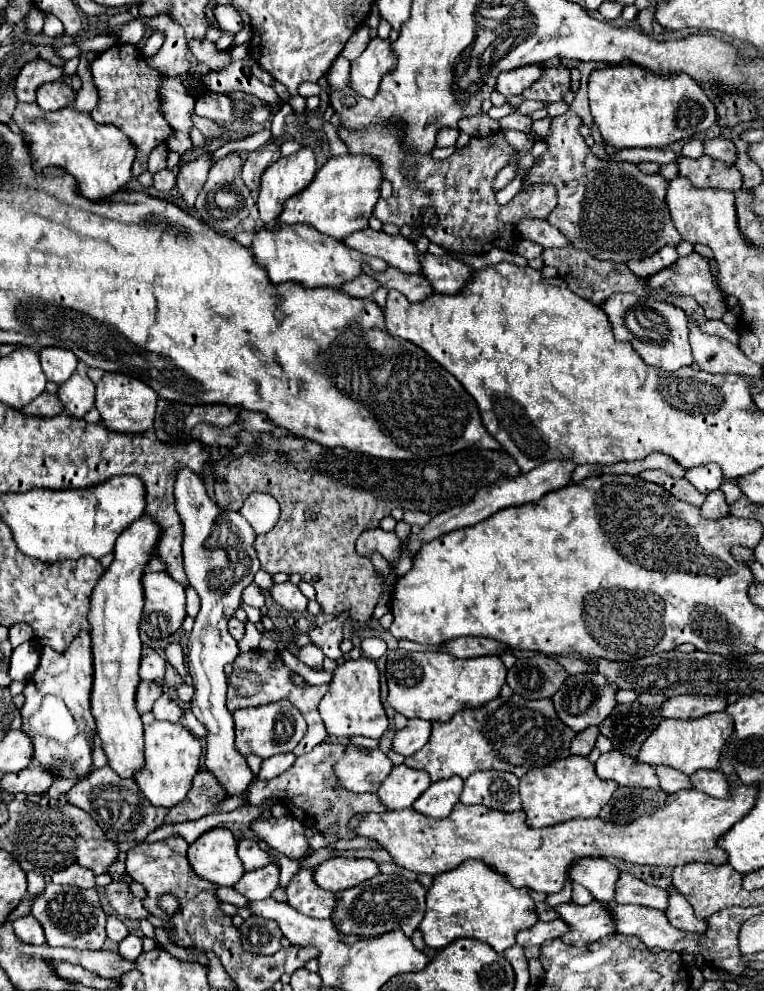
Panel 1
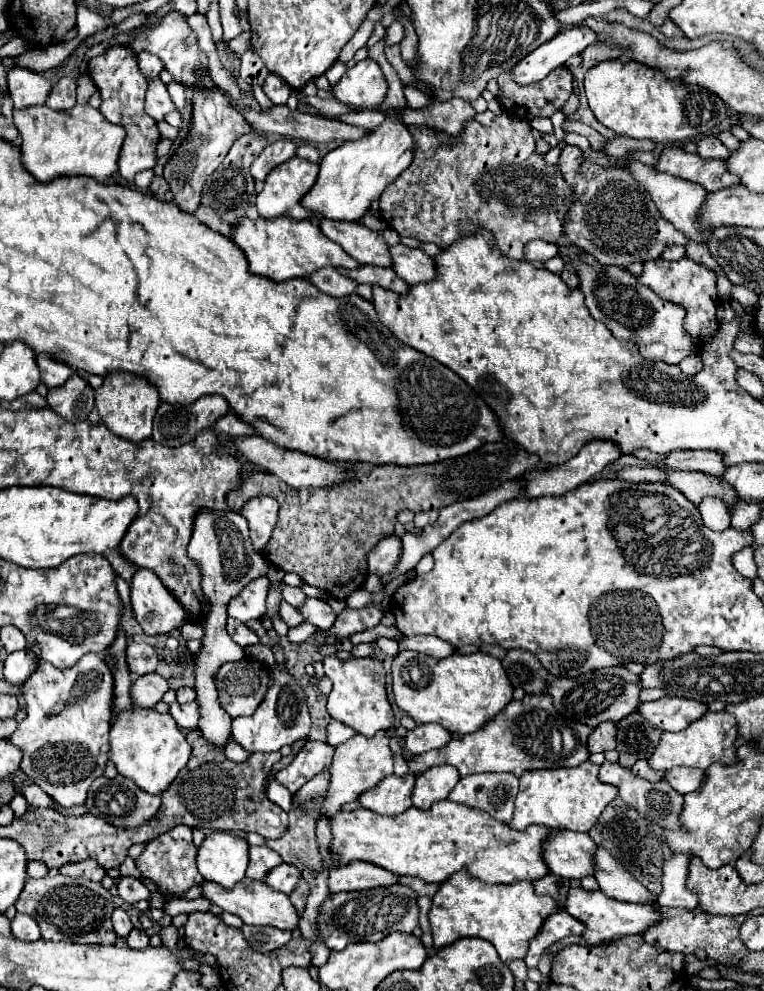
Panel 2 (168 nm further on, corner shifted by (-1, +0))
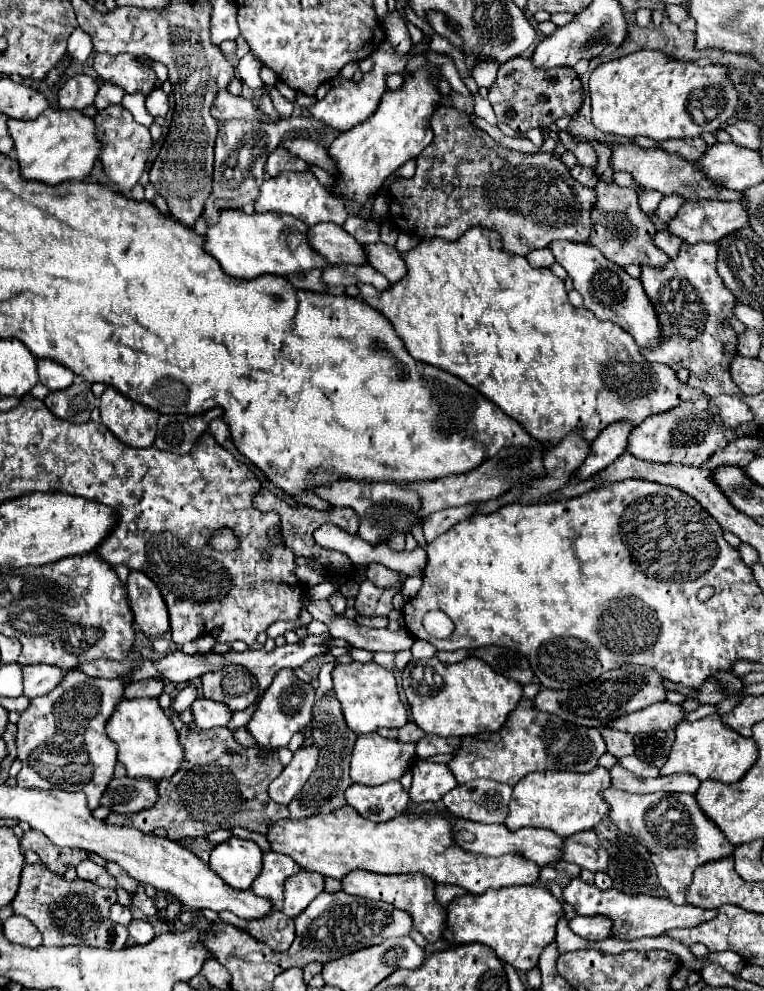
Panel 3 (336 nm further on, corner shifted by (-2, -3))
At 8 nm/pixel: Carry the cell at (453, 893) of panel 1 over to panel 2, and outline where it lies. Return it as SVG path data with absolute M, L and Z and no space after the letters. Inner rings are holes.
M460 870L458 874L452 874L434 894L428 916L436 948L474 936L492 942L500 960L506 962L526 956L530 940L540 932L544 920L556 910L556 902L550 896L538 896L528 880L518 880L514 884L486 884L470 878L466 870Z

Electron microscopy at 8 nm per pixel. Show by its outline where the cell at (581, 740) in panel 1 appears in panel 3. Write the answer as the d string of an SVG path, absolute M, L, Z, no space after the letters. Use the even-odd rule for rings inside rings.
M601 727L599 731L607 743L607 753L611 753L613 757L621 759L625 755L635 753L633 737L629 733L619 733L619 729L611 729L611 727Z

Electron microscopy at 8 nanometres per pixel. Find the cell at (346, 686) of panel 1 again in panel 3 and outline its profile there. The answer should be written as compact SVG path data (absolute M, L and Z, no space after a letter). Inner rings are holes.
M351 661L347 665L337 663L333 669L333 691L341 703L347 727L357 735L375 733L381 727L403 727L407 723L407 709L399 699L395 677L389 669L377 663Z

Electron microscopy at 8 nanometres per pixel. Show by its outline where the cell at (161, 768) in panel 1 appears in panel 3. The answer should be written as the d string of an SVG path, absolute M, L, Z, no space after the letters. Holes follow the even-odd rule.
M123 699L117 707L107 723L107 735L119 747L117 759L127 769L127 777L147 777L155 783L173 777L183 763L185 749L177 741L177 731L157 699Z

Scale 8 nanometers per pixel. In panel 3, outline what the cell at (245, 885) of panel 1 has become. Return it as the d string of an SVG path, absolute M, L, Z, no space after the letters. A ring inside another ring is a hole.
M299 871L297 877L289 877L283 887L283 913L295 919L319 893L323 891L323 875L311 871Z

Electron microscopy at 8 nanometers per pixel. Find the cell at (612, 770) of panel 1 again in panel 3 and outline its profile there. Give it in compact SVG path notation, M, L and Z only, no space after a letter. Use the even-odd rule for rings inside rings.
M607 787L601 797L609 803L609 813L615 825L623 833L631 833L633 837L641 837L645 847L651 853L651 861L657 869L657 877L661 887L669 893L669 899L675 905L685 905L685 891L691 883L693 871L713 859L721 859L733 853L725 835L711 825L711 821L699 809L695 795L677 795L677 793L653 793L653 795L637 795L627 793L623 789Z

